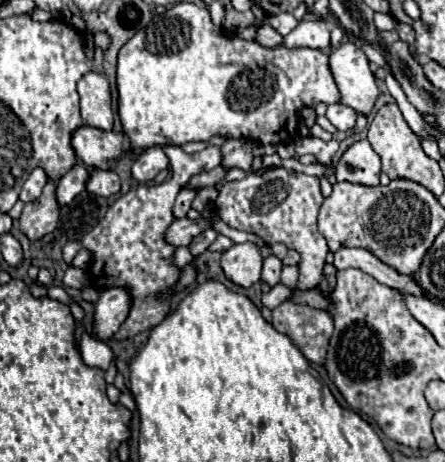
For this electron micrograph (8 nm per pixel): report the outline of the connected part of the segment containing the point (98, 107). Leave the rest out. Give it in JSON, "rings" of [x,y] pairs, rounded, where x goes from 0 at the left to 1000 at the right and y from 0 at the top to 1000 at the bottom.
{"rings":[[[200,156],[182,169],[178,186],[182,208],[182,251],[196,273],[222,281],[254,281],[258,242],[249,225],[249,186],[231,160]]]}

